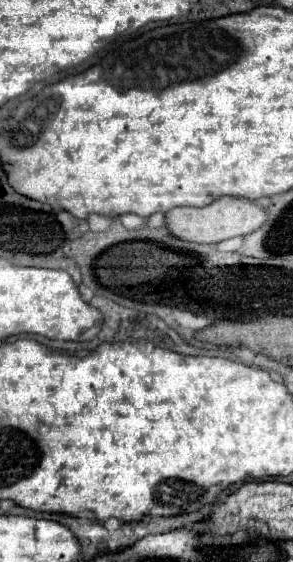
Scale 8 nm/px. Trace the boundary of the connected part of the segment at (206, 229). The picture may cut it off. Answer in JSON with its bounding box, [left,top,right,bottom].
[165,198,263,244]

